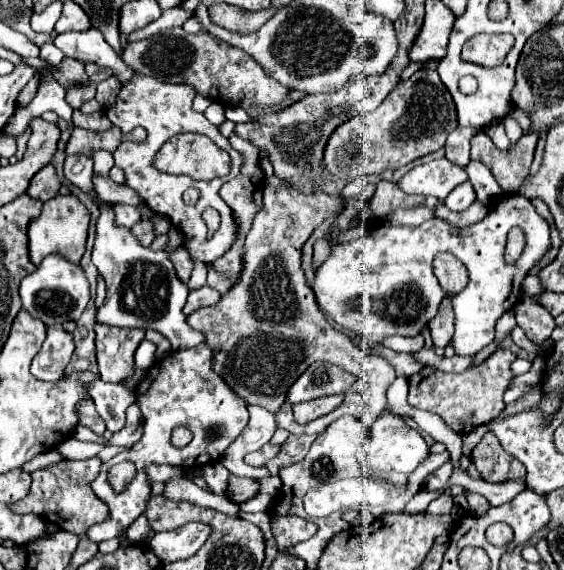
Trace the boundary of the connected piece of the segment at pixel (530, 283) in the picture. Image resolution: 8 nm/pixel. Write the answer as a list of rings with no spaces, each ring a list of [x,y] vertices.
[[[527,275],[527,279],[524,279],[521,287],[522,294],[527,295],[529,297],[533,297],[536,295],[541,295],[543,293],[543,289],[541,289],[541,285],[539,285],[539,277],[537,275]]]

